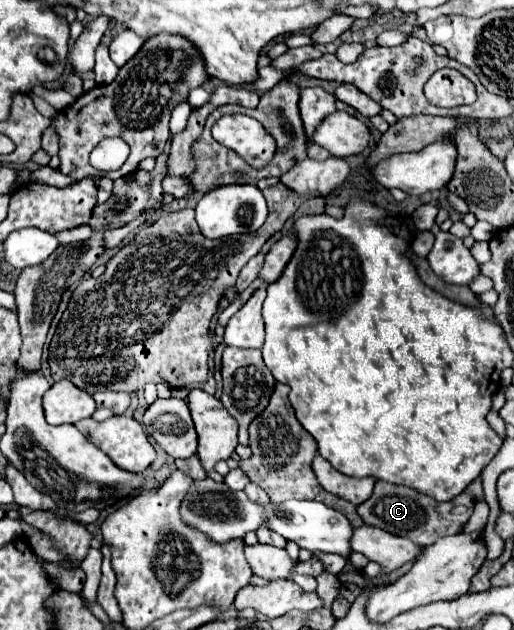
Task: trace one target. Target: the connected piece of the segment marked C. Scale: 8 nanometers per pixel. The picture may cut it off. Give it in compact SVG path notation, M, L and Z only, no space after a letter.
M482 477L474 479L466 491L462 491L456 499L438 503L434 507L422 507L422 493L408 489L408 487L398 487L394 483L378 481L374 487L374 493L370 499L366 499L362 505L358 505L358 513L364 519L364 523L380 527L392 535L406 537L414 541L420 547L432 545L436 539L446 537L446 535L456 535L462 531L462 525L470 519L472 509L478 501L484 501L484 491L482 491Z

